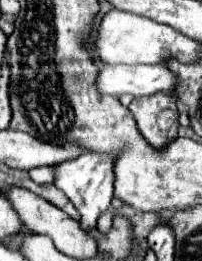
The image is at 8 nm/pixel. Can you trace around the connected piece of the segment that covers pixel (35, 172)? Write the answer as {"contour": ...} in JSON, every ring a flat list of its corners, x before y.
{"contour":[[35,167,29,171,29,177,35,183,53,183,53,173,49,167]]}

